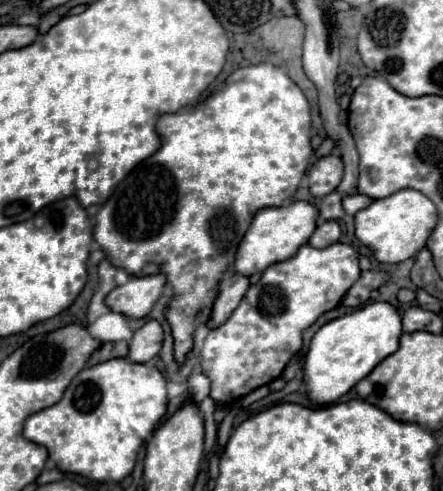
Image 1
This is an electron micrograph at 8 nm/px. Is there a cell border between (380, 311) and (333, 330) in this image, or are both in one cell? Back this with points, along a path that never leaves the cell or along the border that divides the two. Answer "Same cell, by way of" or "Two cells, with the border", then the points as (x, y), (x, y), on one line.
Same cell, by way of (364, 318), (337, 335)

